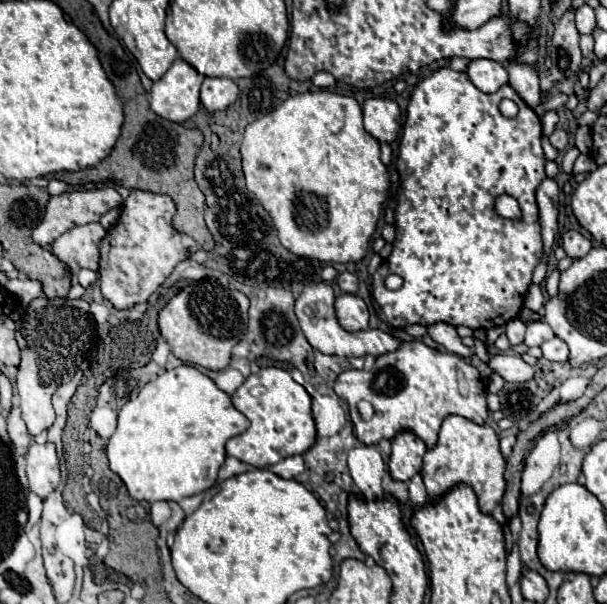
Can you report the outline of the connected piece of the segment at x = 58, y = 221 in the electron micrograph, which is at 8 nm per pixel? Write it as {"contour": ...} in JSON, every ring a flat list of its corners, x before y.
{"contour":[[111,187,93,189,93,191,69,191,69,193,63,193,59,197,51,197,47,203,47,213,45,213,43,221,33,229,33,241,39,243,41,247,49,247,65,231,69,231,77,225,87,225,87,223,99,221,103,213,107,213,113,207,119,207,121,203,123,203,121,195]]}

